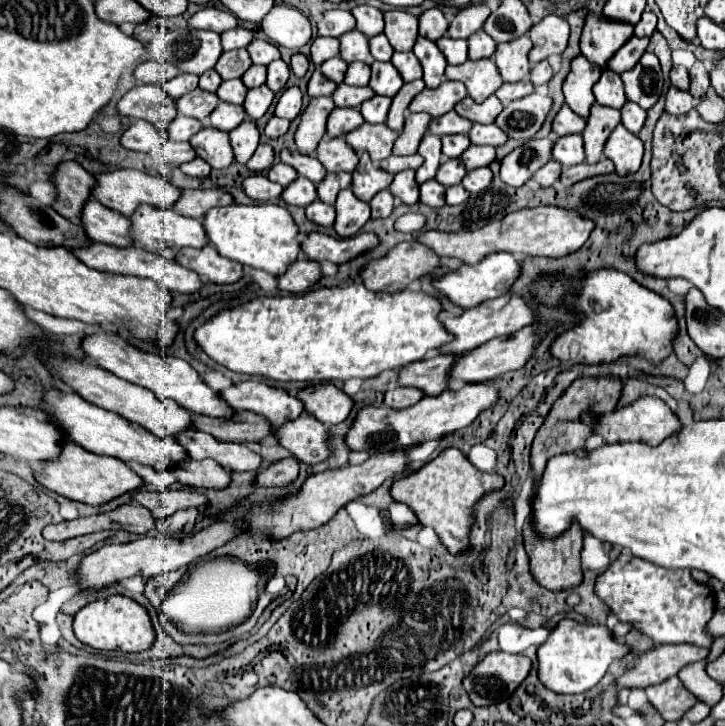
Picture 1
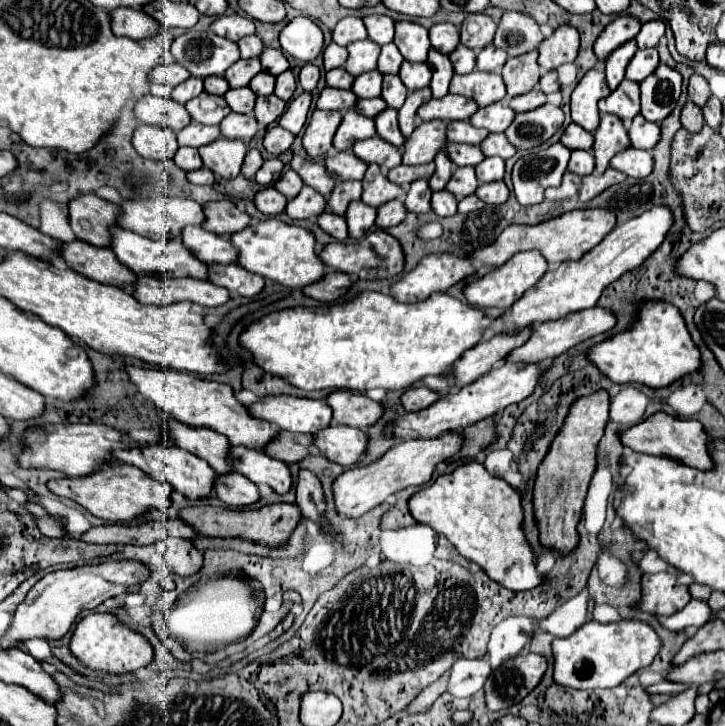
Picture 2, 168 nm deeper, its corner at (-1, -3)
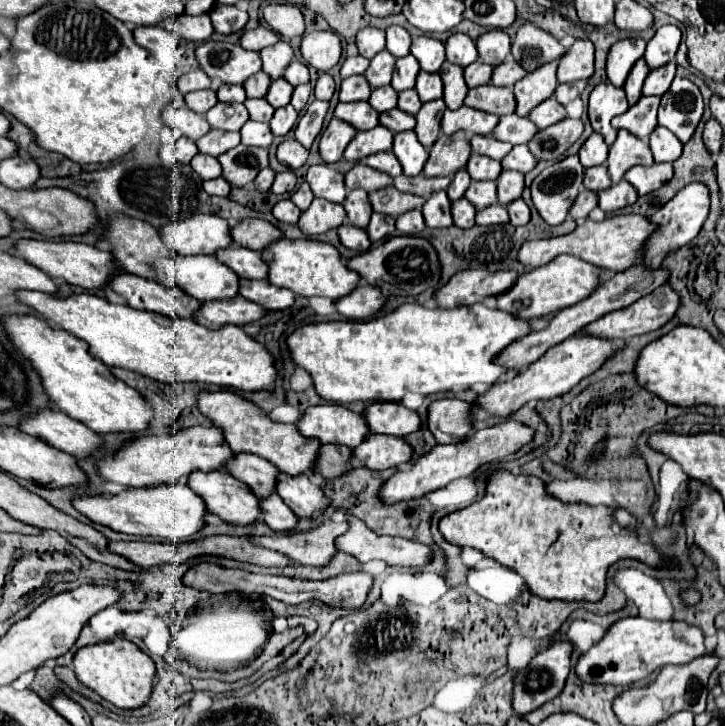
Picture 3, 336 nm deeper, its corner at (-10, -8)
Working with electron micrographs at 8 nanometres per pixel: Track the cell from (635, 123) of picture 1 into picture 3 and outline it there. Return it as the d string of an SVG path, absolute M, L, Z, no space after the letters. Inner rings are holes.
M656 126L648 138L654 162L674 162L682 154L682 142L664 126Z

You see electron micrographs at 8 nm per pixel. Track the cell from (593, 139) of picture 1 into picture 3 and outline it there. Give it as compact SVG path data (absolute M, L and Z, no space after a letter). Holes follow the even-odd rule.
M618 130L618 138L610 146L610 154L606 160L606 168L608 168L608 174L614 184L622 180L622 176L628 168L632 168L636 164L650 166L652 162L654 162L652 152L646 142L642 142L640 138L636 138L634 134L630 134L626 130Z

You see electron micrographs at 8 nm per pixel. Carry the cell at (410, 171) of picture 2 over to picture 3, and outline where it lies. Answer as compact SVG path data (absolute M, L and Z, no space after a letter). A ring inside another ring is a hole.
M400 174L398 178L394 178L394 186L402 192L410 192L410 194L418 194L418 196L430 196L430 192L436 190L446 190L450 184L448 176L438 176L438 178L428 178L424 174L418 176L406 176Z

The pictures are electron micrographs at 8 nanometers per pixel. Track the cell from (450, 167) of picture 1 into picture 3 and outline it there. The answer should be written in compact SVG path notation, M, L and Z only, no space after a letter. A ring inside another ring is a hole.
M472 180L464 198L468 198L476 210L482 210L496 202L496 184L492 180Z

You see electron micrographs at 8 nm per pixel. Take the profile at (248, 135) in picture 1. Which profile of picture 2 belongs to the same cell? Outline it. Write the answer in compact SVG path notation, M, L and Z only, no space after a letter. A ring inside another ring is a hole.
M251 149L251 151L247 153L247 157L245 157L243 167L241 167L241 175L243 175L245 179L253 179L255 173L261 169L261 163L263 163L261 153L259 153L257 149Z

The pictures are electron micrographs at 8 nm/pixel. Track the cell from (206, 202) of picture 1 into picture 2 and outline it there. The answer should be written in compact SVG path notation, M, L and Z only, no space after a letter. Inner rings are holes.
M229 199L207 203L203 211L207 217L203 229L217 235L233 235L251 223L251 217L247 213L241 213Z

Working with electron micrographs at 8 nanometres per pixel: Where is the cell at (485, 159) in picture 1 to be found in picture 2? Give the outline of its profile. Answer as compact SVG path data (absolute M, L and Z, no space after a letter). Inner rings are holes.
M487 157L485 161L481 161L475 167L477 179L479 183L493 183L493 181L501 181L505 175L505 161L497 159L497 157Z

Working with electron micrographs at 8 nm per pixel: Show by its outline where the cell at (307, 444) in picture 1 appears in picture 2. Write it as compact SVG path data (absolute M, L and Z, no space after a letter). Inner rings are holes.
M331 425L315 435L315 447L333 463L351 467L367 453L369 435L347 425Z

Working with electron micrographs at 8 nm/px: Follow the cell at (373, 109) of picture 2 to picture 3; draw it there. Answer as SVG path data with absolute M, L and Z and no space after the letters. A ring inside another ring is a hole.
M394 108L394 110L390 110L390 112L382 112L382 114L380 114L380 124L386 126L386 128L390 128L392 132L402 132L402 130L414 128L416 120L414 120L412 114L406 114L406 112Z

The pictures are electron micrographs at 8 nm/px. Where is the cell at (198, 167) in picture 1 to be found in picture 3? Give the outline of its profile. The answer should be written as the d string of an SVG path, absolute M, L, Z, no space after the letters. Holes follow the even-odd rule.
M222 176L202 182L202 188L204 188L210 196L228 196L228 192L230 192L230 184L228 184Z

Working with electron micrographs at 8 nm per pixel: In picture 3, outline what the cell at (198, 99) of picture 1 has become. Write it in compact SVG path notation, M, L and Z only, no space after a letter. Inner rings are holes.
M218 102L204 116L212 128L220 130L240 130L242 124L248 120L248 112L242 104L226 104L226 102Z

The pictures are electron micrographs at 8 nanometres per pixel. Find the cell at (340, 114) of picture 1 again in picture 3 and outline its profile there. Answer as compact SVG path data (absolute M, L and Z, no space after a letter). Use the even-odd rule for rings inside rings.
M376 126L372 130L358 130L356 136L352 138L352 142L346 146L344 158L354 162L354 160L366 158L374 152L390 150L392 148L392 138L394 138L394 132L390 132L384 126Z

